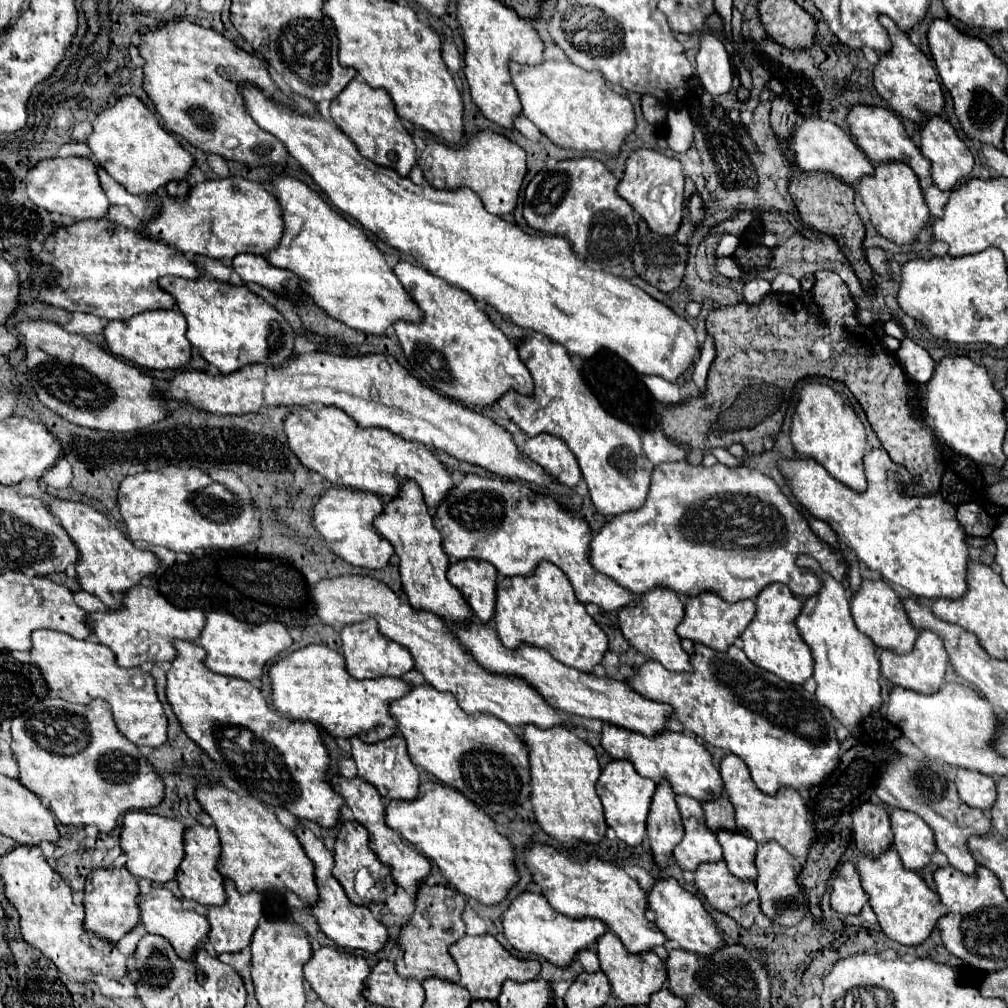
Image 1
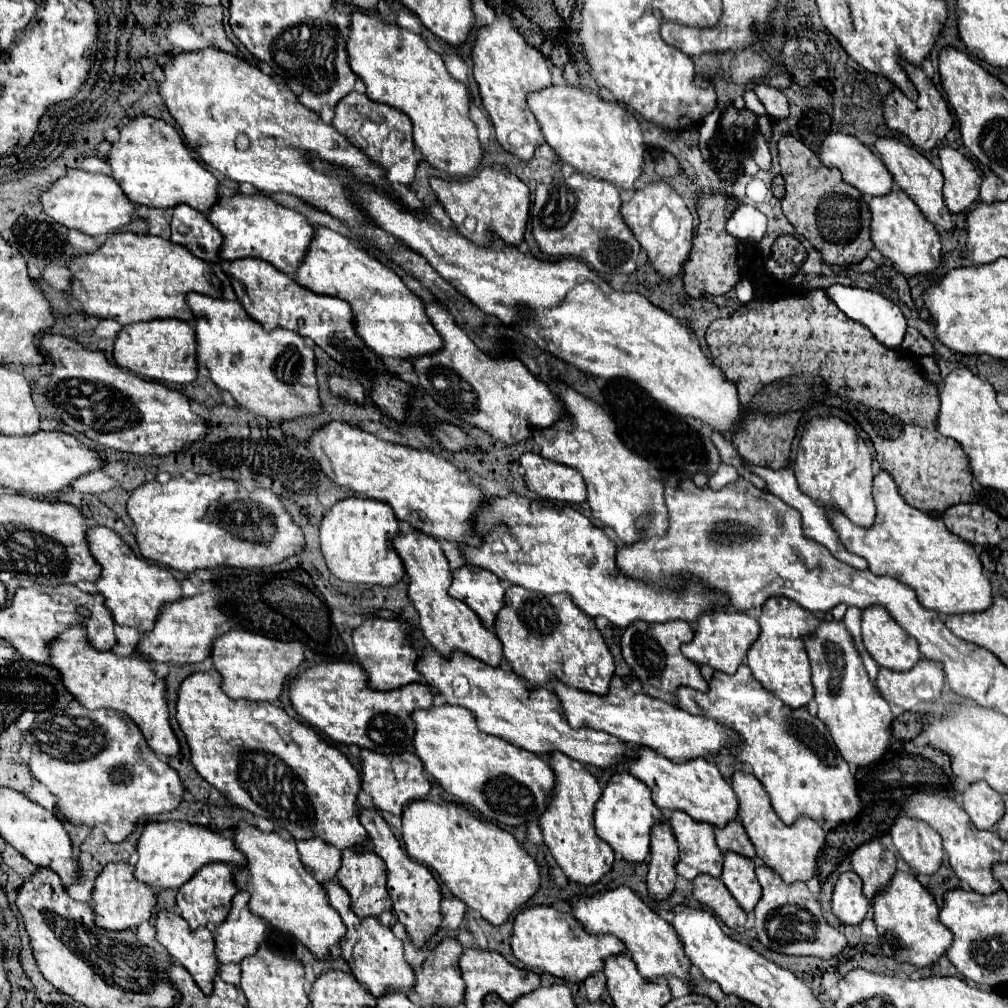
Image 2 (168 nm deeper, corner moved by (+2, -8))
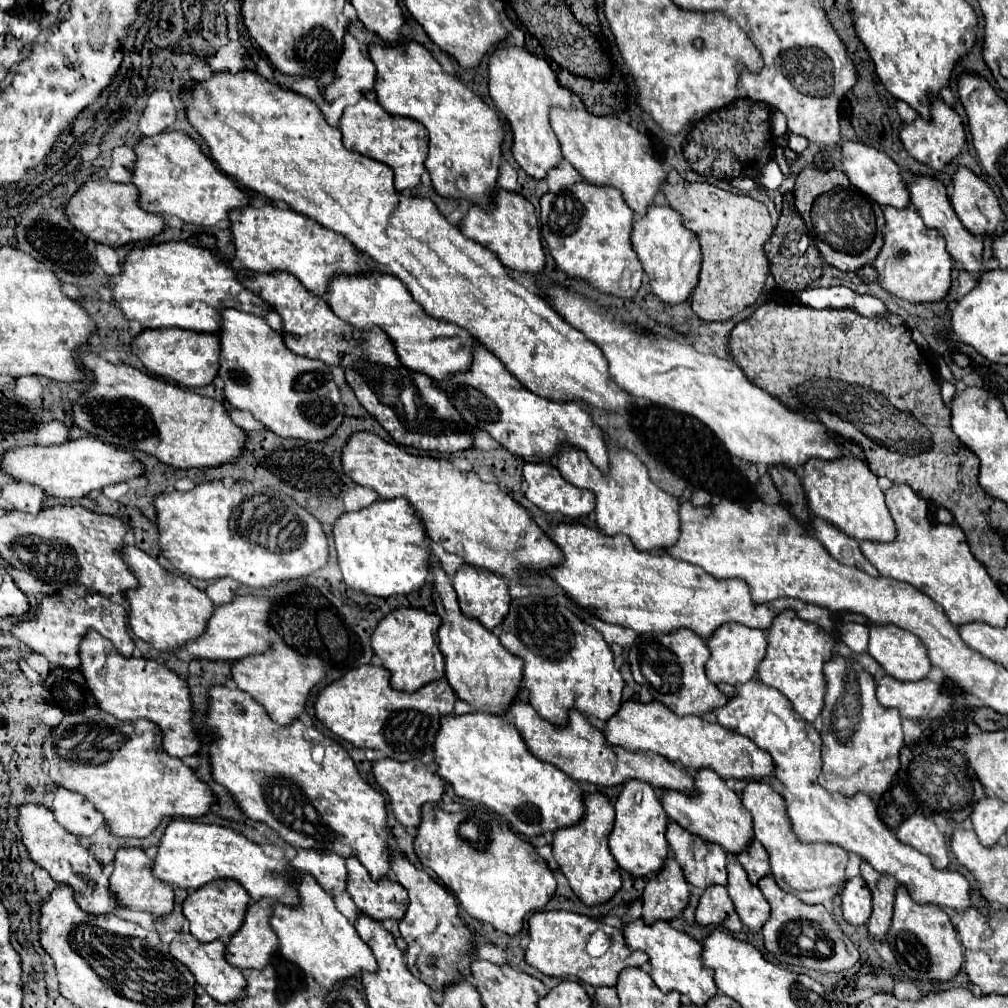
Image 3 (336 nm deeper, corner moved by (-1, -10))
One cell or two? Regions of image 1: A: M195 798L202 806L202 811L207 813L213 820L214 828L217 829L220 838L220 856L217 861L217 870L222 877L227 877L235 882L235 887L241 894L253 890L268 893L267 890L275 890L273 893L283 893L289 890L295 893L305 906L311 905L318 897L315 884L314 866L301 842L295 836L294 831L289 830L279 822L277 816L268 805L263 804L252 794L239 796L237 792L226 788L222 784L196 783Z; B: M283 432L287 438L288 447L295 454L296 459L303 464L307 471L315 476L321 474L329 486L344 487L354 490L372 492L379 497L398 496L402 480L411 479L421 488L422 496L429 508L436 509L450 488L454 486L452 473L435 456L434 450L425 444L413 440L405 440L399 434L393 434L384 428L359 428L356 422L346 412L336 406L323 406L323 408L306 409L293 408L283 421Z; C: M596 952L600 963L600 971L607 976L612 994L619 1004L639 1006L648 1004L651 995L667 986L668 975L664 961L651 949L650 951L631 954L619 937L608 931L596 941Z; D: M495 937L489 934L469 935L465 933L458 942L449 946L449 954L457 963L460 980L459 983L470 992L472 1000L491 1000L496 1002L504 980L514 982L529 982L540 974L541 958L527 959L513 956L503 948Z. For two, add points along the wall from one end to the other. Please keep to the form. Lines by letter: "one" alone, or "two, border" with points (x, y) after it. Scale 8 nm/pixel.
A: one
B: one
C: one
D: one

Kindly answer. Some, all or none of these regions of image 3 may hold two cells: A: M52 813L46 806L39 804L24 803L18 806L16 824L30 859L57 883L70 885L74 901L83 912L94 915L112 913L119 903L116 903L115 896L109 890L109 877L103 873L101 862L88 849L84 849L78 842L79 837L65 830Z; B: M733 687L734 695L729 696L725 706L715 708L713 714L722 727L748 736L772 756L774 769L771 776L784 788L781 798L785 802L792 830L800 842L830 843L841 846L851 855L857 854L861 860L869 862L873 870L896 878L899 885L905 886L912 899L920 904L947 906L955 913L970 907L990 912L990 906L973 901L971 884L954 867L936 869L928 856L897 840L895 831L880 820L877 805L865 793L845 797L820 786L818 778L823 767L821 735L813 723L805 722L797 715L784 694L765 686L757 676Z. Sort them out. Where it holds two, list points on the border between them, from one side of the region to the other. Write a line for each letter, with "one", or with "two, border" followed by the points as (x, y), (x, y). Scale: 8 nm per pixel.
A: one
B: one

